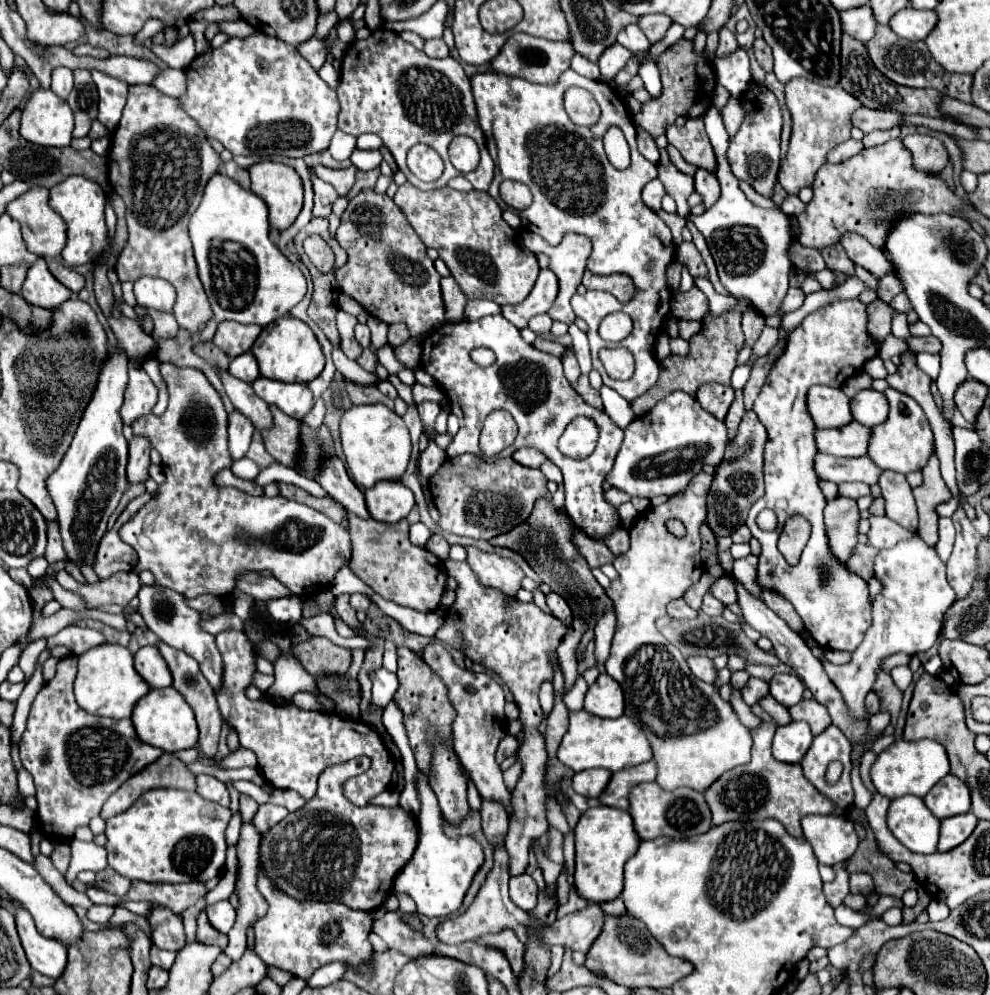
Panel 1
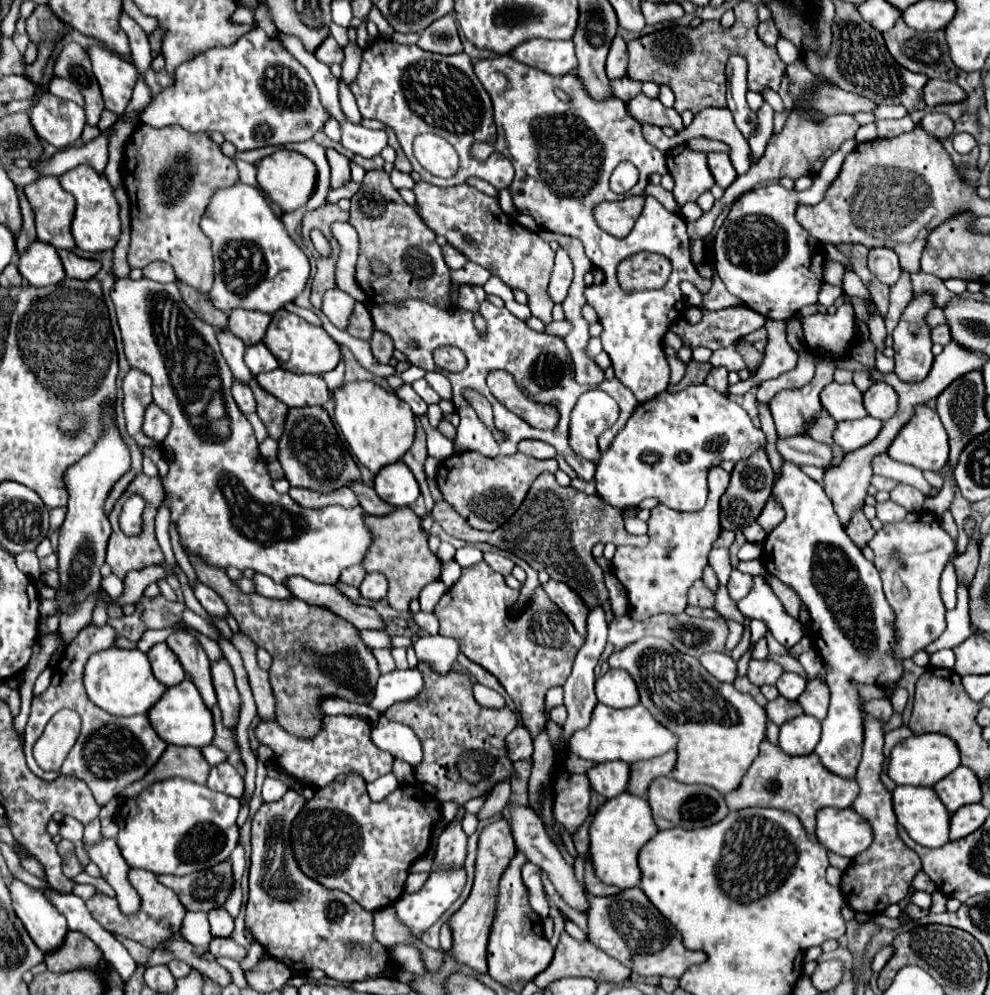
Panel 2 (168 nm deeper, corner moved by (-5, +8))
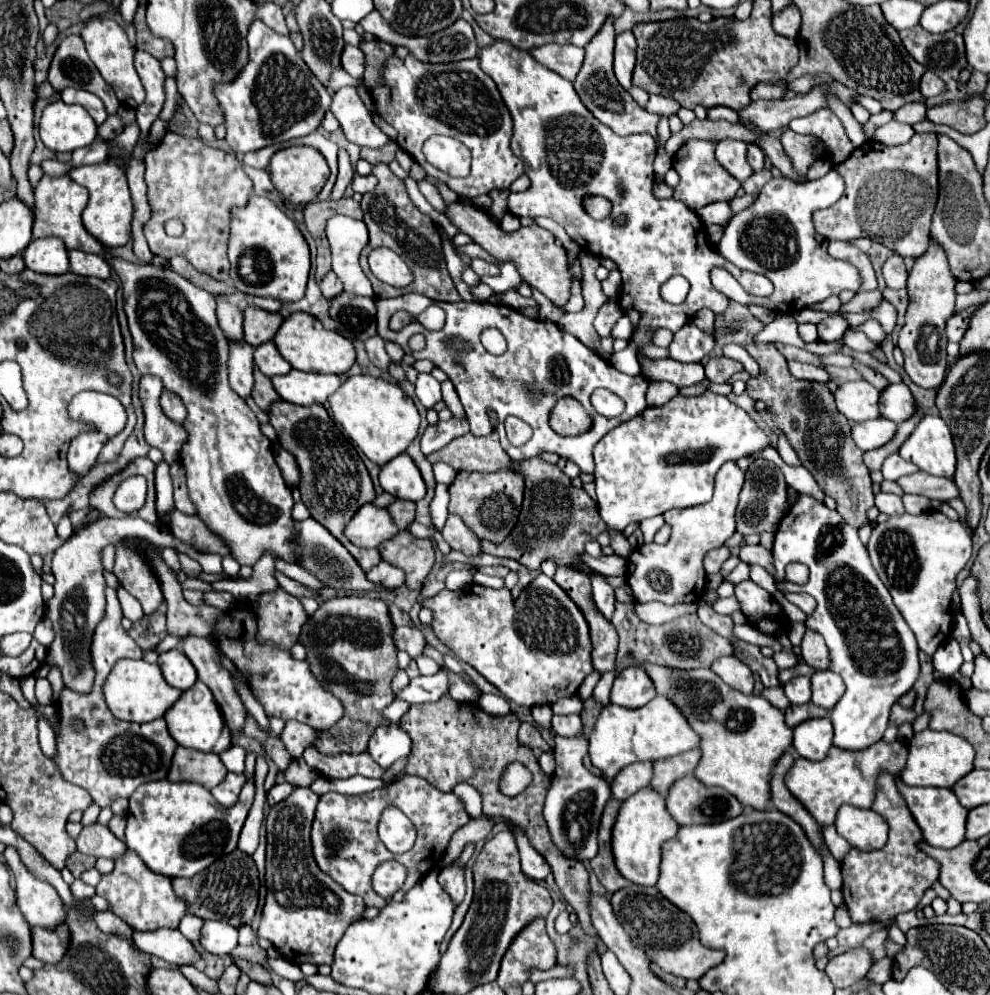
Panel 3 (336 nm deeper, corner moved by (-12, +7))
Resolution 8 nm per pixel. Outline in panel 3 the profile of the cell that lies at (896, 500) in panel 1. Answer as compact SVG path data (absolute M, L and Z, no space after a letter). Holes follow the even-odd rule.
M904 495L902 501L904 501L904 507L906 507L906 513L912 513L912 515L922 513L930 507L930 499L922 497L922 495Z

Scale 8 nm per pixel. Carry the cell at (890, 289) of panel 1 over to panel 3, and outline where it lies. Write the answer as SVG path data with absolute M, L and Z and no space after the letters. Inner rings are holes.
M916 133L906 145L880 145L880 141L866 141L856 147L852 155L842 161L836 169L846 181L844 195L828 209L814 211L816 233L828 241L854 241L860 237L870 237L892 249L902 257L920 257L928 245L928 229L934 215L934 205L938 201L938 139L936 133Z

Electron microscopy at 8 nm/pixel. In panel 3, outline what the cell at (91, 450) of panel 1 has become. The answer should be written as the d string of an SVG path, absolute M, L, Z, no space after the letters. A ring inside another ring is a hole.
M127 516L122 519L110 519L110 517L98 517L94 521L88 521L80 529L72 533L72 537L60 545L54 553L52 559L52 573L56 577L54 583L54 597L46 603L46 617L50 617L54 629L56 629L56 639L48 649L48 663L54 663L62 669L64 685L88 693L94 683L94 669L90 661L90 641L94 627L104 615L104 591L106 591L106 581L104 581L104 567L102 567L102 549L106 545L116 545L120 539L126 535L136 535L138 539L146 539L154 547L166 547L172 543L190 555L200 563L204 572L209 574L222 574L222 557L217 554L200 554L195 549L184 547L172 533L166 531L166 527L160 525L150 525L150 523L139 517Z

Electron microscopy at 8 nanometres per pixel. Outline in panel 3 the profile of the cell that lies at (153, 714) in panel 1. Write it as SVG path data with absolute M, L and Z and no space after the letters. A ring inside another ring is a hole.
M196 681L194 687L186 689L176 705L170 707L170 713L166 713L166 723L170 729L170 735L178 741L178 745L196 749L196 751L208 751L208 753L222 753L224 749L230 747L230 729L226 729L224 717L210 693L210 689L202 683Z

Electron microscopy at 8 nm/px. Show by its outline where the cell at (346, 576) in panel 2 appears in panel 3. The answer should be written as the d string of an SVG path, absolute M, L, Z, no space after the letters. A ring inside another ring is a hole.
M278 401L270 411L270 423L276 423L278 443L290 455L294 455L302 481L298 485L302 493L302 501L308 505L310 515L322 523L340 543L350 551L350 555L358 561L364 573L368 573L374 565L380 563L378 549L358 549L344 537L346 521L356 513L356 509L364 503L370 503L376 493L370 481L370 475L358 457L356 449L348 443L348 439L338 431L336 423L330 419L324 405L300 407L288 401Z

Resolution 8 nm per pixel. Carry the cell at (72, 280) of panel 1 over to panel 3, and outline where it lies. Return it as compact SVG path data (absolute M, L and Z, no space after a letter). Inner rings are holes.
M70 251L70 271L76 275L86 275L86 277L98 277L98 279L108 279L110 277L110 265L106 263L104 257L94 255L94 253L84 253L84 251Z

